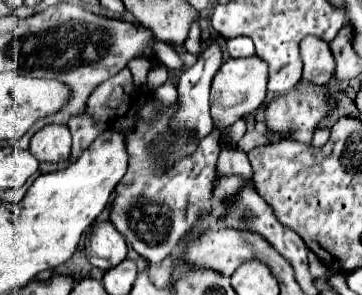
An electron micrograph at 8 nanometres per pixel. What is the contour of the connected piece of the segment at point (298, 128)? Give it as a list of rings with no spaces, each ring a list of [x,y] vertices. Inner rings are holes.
[[[301,80],[291,92],[275,96],[267,106],[265,106],[265,126],[271,132],[273,140],[275,138],[289,138],[297,140],[303,144],[311,144],[315,130],[321,126],[323,118],[331,114],[333,108],[337,108],[337,102],[331,98],[325,98],[327,86],[317,86],[307,80]]]

